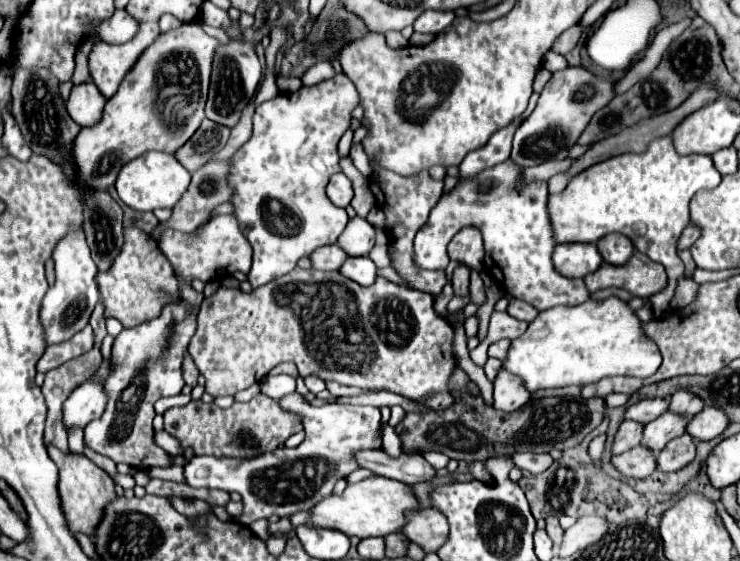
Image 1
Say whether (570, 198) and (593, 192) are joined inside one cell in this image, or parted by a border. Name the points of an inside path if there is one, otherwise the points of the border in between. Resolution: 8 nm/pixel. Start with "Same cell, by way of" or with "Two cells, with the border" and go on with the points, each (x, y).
Same cell, by way of (581, 196)

